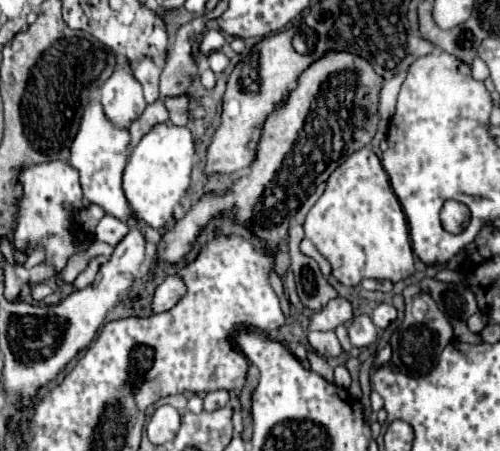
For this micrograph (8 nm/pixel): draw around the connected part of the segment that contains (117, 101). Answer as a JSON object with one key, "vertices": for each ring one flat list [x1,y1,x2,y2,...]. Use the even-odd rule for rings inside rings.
{"vertices":[[123,63,101,87,105,115,119,127,129,127,147,107,141,83,133,77,129,63]]}

